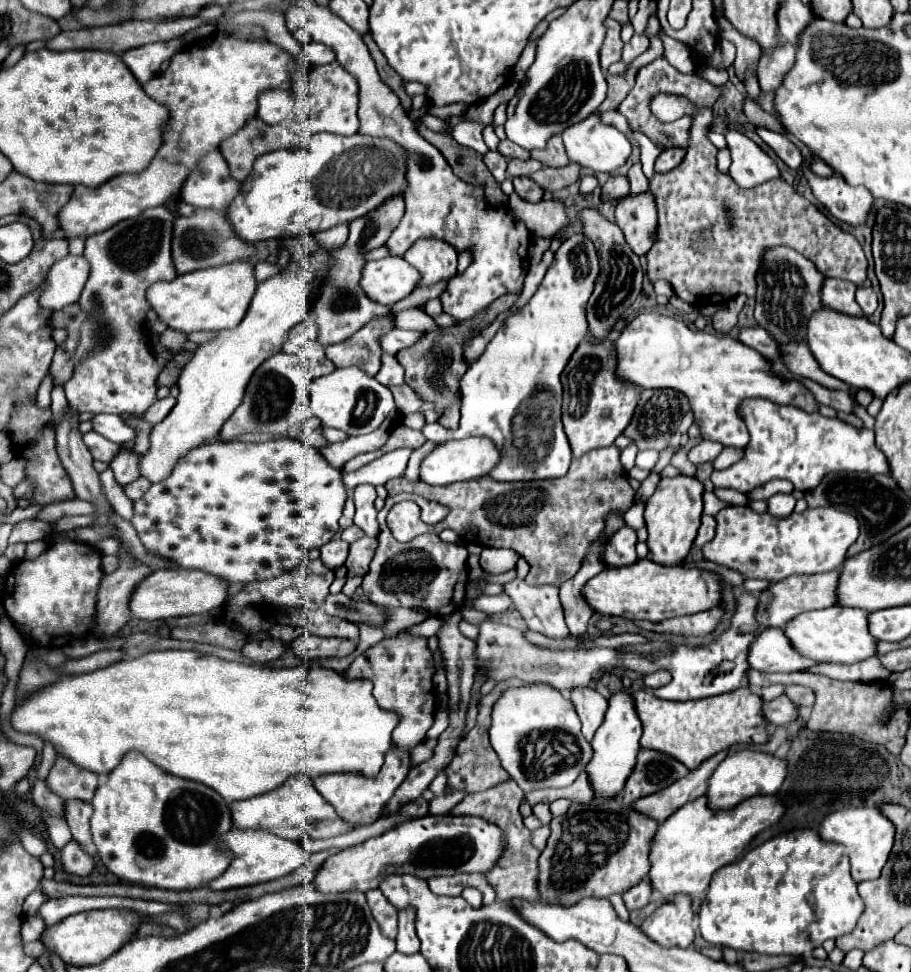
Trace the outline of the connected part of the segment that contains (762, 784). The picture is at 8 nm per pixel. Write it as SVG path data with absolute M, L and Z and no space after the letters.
M741 750L737 754L729 754L715 770L715 774L709 778L709 790L707 798L711 808L733 808L739 802L757 796L757 794L775 794L783 780L787 776L787 760L777 758L767 752L755 752L755 750Z

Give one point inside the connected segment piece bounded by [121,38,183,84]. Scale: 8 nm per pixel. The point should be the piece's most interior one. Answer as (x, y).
(144, 62)

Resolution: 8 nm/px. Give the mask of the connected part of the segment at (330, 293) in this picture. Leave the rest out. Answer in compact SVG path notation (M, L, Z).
M397 196L395 200L387 200L387 204L383 204L383 208L377 208L375 212L369 212L367 216L353 220L349 224L347 242L337 250L329 250L329 254L331 254L329 276L325 276L319 282L317 300L313 300L313 306L309 310L309 316L313 318L313 322L317 326L317 342L321 346L339 344L339 342L351 338L369 320L373 320L377 316L387 316L387 312L391 310L389 306L383 306L383 304L371 300L363 292L359 280L361 280L361 272L365 268L365 254L373 248L383 246L389 240L391 232L397 228L397 224L403 218L403 212L405 212L405 204L403 204L401 196Z

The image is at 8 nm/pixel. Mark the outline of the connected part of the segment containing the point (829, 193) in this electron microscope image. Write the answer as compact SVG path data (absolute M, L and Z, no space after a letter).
M803 166L803 176L813 190L813 196L837 218L853 226L865 222L869 210L873 208L873 196L867 188L853 188L843 176L835 174L831 178L817 176L809 166Z

